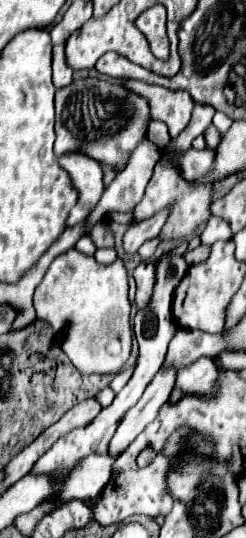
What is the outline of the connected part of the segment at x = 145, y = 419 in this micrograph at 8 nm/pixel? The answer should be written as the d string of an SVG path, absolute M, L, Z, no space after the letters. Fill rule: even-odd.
M174 371L156 373L152 383L146 387L142 399L120 421L116 433L110 441L108 453L112 453L112 459L120 457L120 453L126 451L126 447L134 441L134 437L138 437L138 433L156 419L160 407L168 401L168 393L172 393L172 389L174 389L174 379L176 379Z

